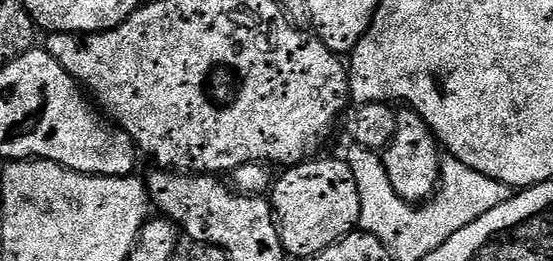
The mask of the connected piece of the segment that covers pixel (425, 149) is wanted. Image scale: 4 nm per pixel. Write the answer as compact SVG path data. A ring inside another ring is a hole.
M410 108L398 111L397 132L393 134L393 140L387 149L382 151L381 157L385 176L389 176L389 184L393 184L393 192L397 192L401 200L423 204L435 195L435 189L439 186L441 147L439 139L417 111Z

